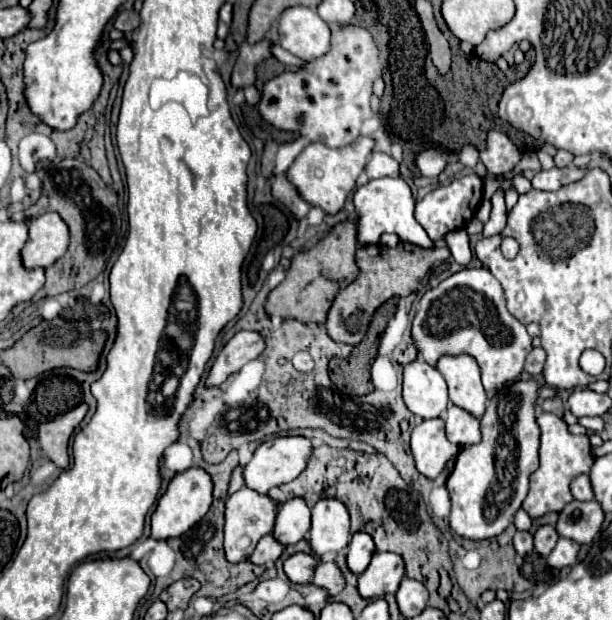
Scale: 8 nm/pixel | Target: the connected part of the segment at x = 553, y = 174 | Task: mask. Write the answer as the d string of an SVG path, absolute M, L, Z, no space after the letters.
M564 167L564 169L548 169L548 171L540 171L532 177L532 187L534 189L542 189L542 191L558 191L564 185L570 185L574 181L580 181L586 175L586 169L578 169L578 167Z

